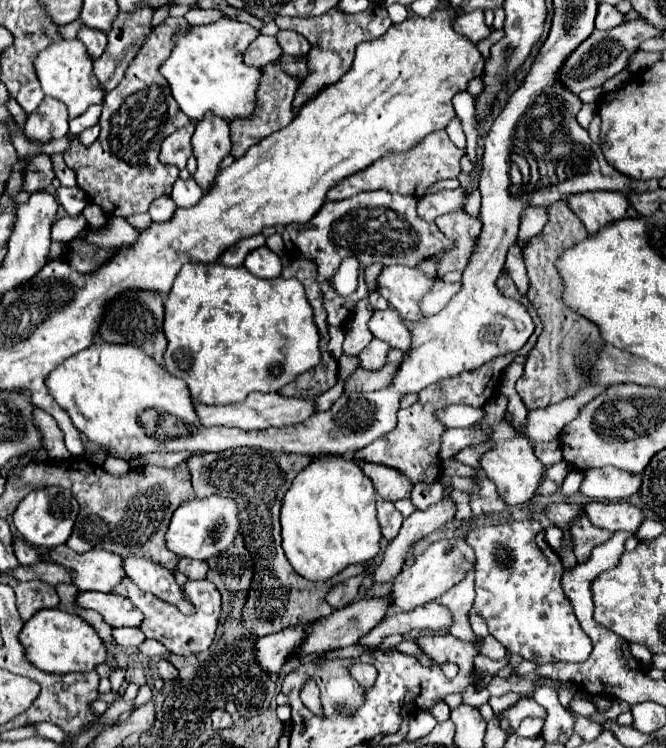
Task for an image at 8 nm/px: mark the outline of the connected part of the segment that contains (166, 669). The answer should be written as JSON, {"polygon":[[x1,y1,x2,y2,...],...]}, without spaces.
{"polygon":[[161,658,159,662,157,662,157,672,161,674,161,678,163,680,173,680,173,678,177,678,177,668,171,664,171,662,167,662,165,658]]}

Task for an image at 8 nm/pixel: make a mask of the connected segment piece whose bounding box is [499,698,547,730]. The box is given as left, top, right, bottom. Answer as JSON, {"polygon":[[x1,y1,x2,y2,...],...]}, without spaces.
{"polygon":[[522,698,521,700,519,700,519,702,517,702,517,704,504,711,499,716,499,720,508,719,510,721,512,729,516,730,521,721,529,716,538,717,544,720,547,716,547,712,533,699]]}

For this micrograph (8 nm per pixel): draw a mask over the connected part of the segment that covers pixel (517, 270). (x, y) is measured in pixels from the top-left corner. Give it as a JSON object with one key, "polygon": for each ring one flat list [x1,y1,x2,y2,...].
{"polygon":[[513,245,509,248,504,268,508,270,519,292,525,296,529,289,529,279,522,256,522,249,518,245]]}

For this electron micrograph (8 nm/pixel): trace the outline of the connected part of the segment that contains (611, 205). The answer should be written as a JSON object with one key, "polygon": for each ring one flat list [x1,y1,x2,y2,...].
{"polygon":[[585,192,569,196,567,204,581,218,589,234,621,218,639,218,639,212,631,208,631,202,621,192]]}

